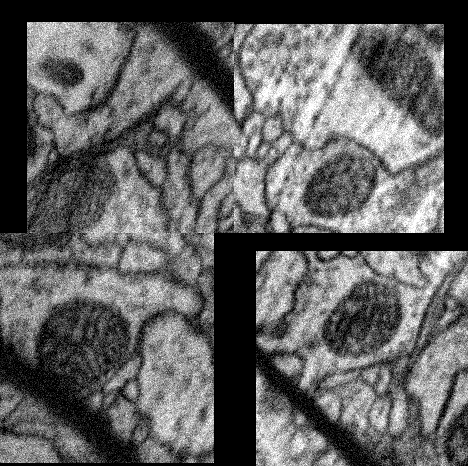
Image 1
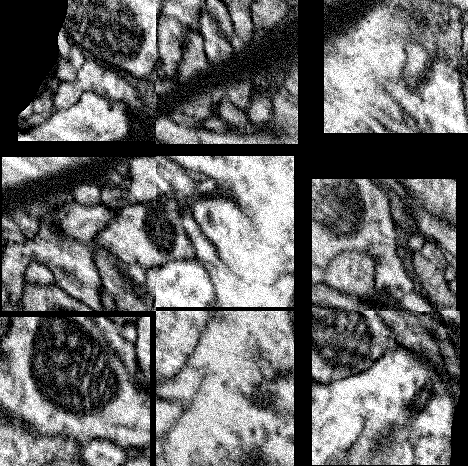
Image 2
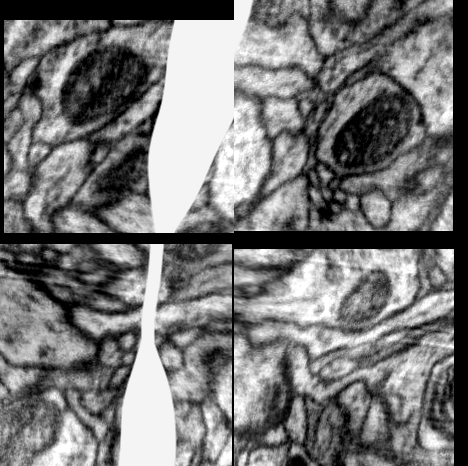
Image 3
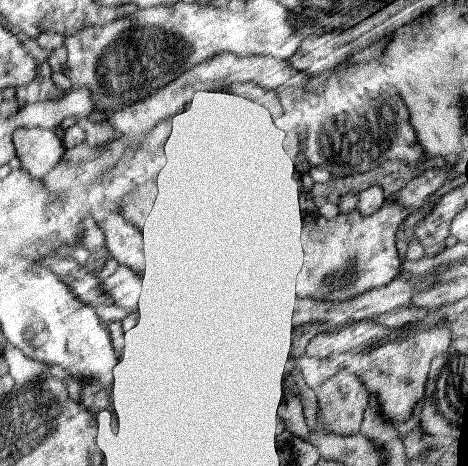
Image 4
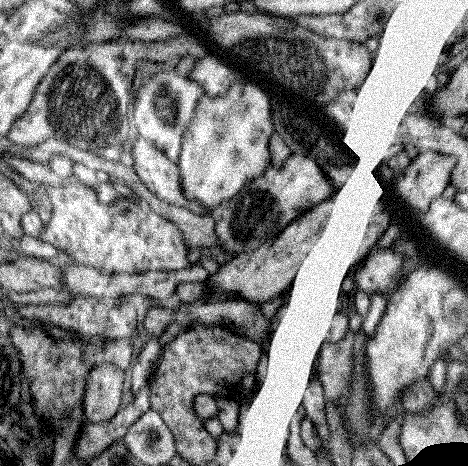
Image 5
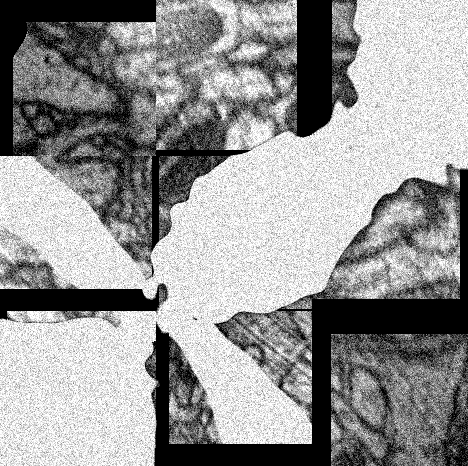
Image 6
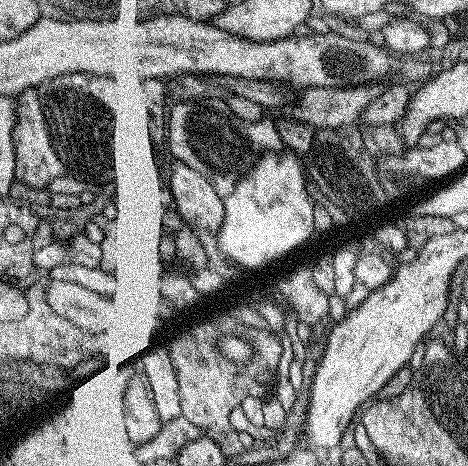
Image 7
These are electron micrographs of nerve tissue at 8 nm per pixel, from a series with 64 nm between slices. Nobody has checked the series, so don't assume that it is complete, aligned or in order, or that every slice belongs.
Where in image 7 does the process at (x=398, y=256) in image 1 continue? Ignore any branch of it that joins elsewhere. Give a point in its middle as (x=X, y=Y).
(x=58, y=200)

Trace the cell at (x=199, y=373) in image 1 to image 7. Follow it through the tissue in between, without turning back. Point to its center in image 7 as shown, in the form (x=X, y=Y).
(x=274, y=212)

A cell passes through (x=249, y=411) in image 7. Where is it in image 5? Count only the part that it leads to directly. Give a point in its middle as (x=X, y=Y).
(x=228, y=405)

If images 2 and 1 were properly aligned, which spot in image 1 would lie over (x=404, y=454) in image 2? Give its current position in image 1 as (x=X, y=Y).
(x=434, y=68)

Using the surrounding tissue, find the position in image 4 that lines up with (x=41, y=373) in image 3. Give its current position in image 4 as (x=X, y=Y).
(x=54, y=369)

